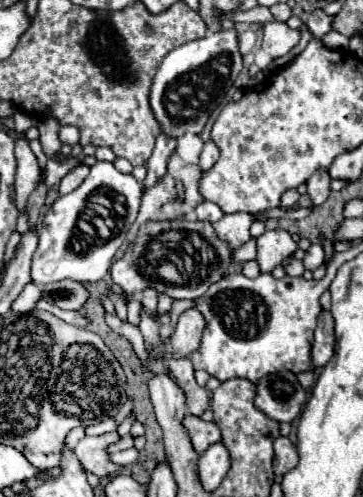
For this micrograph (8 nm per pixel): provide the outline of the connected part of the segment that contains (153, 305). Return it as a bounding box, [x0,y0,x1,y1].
[137,287,157,317]

